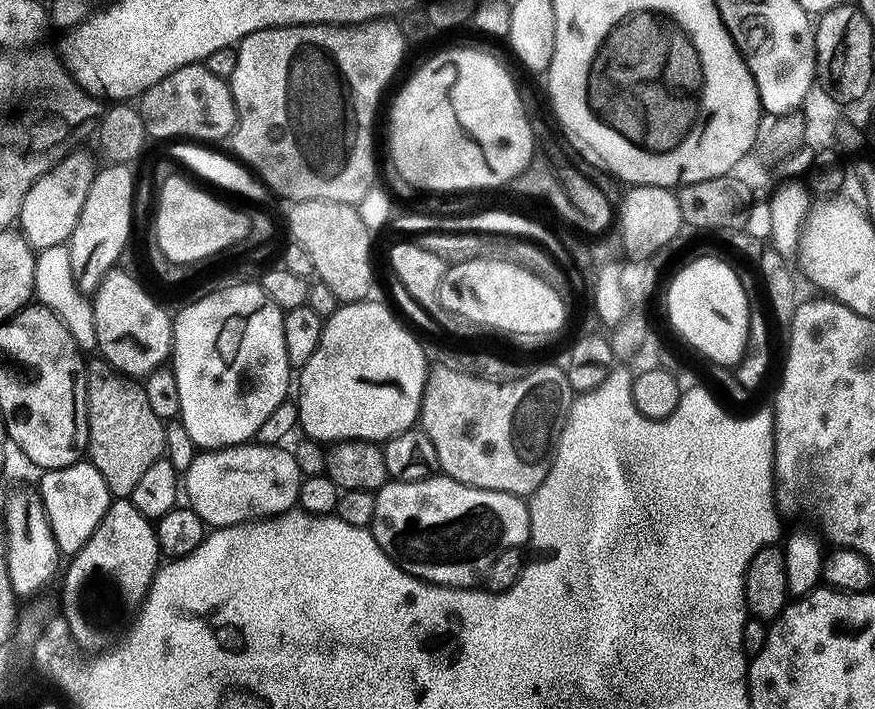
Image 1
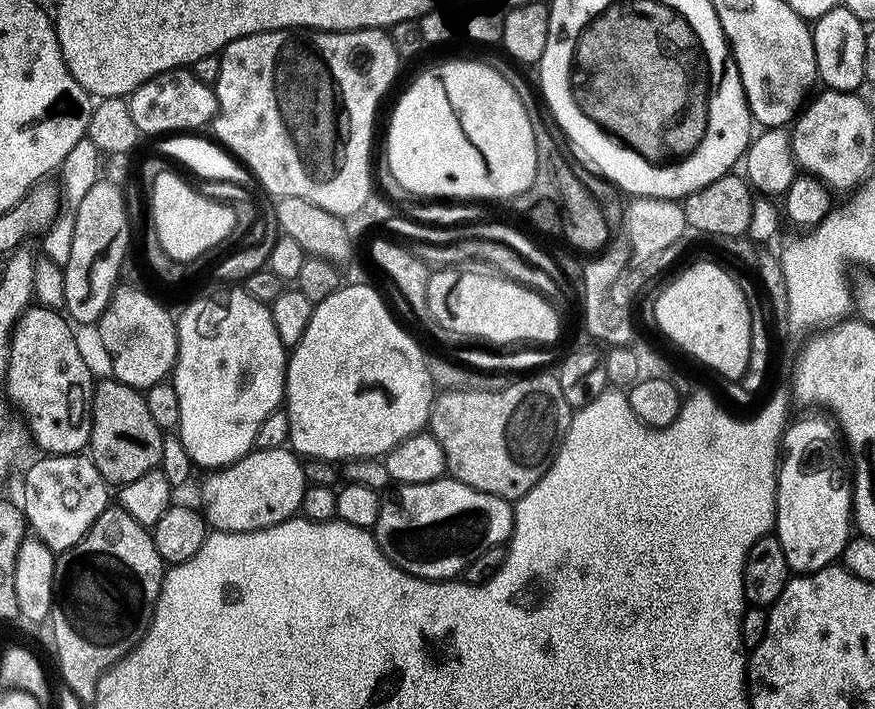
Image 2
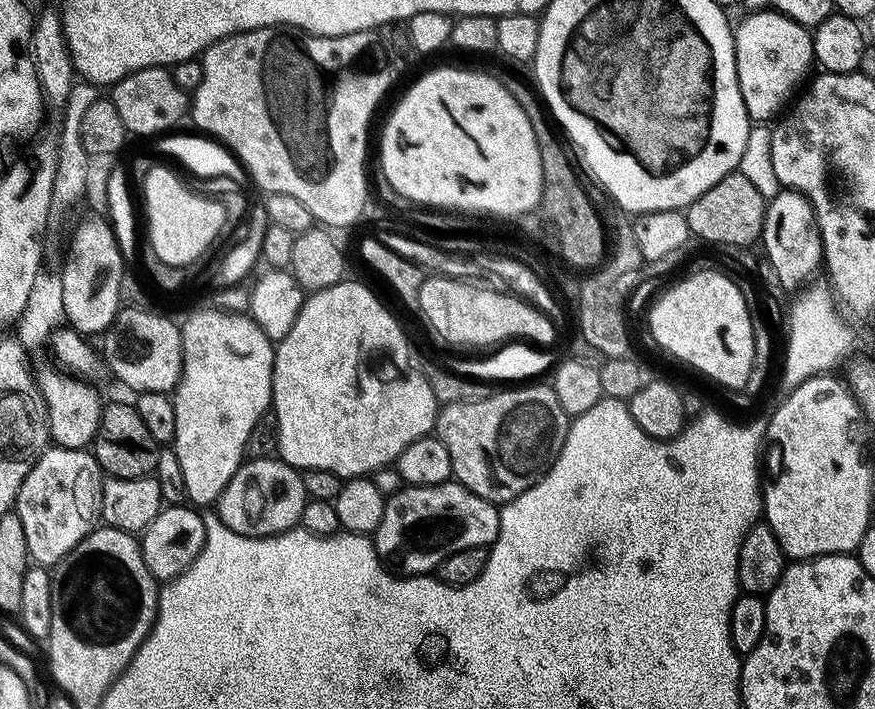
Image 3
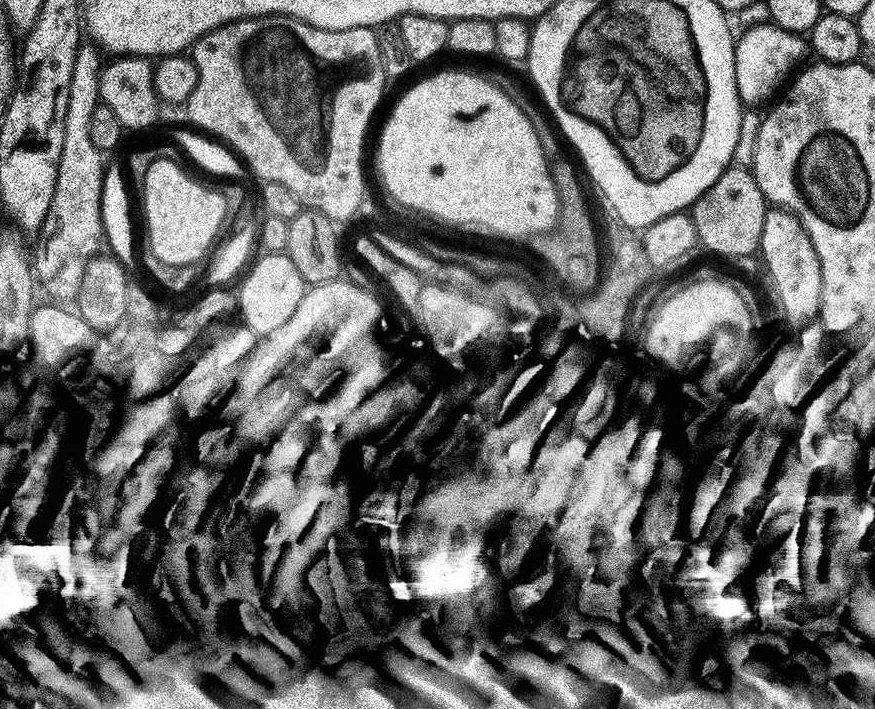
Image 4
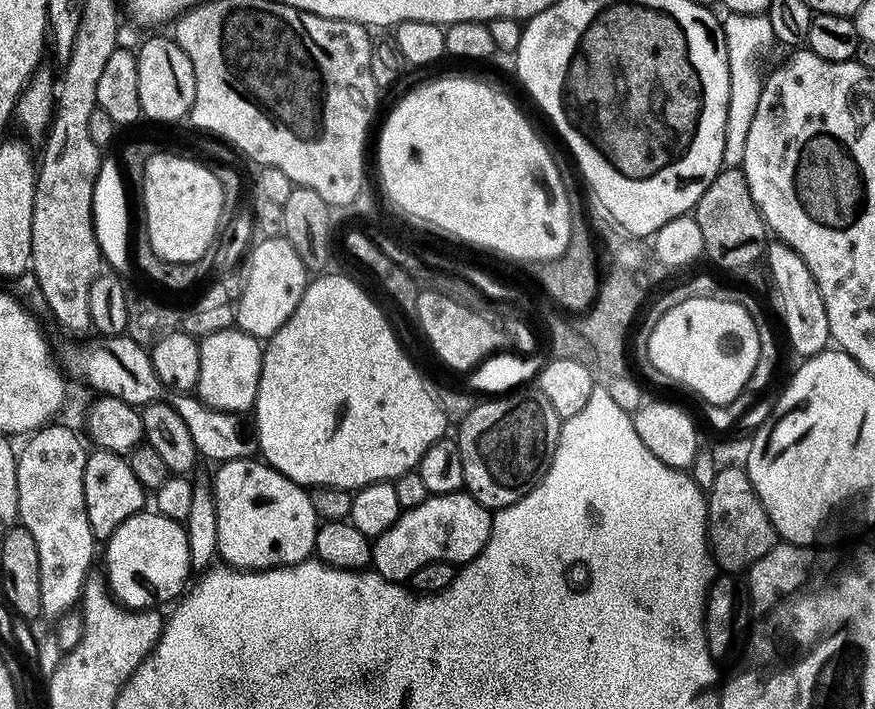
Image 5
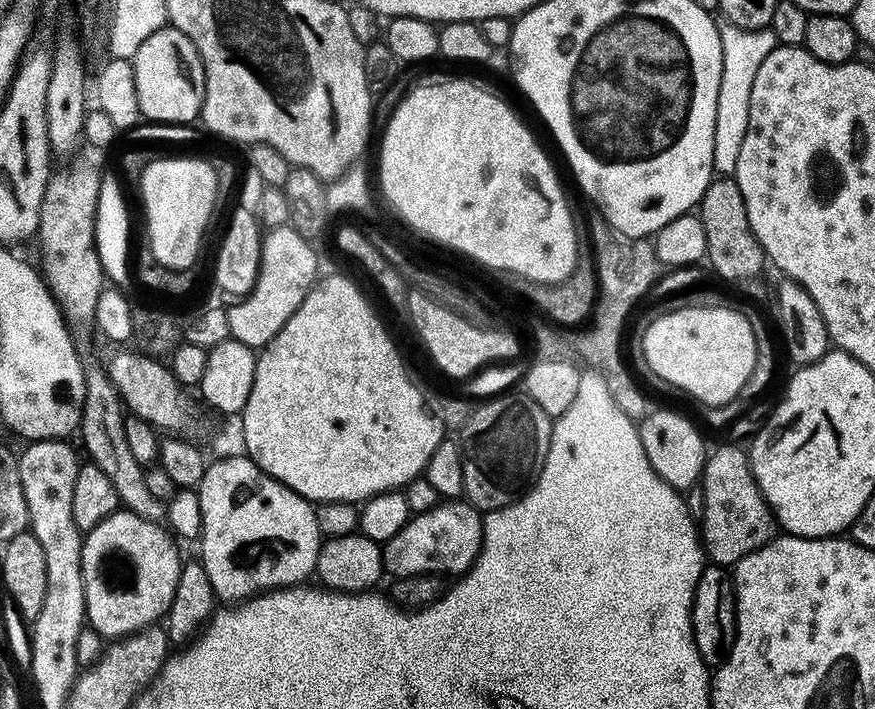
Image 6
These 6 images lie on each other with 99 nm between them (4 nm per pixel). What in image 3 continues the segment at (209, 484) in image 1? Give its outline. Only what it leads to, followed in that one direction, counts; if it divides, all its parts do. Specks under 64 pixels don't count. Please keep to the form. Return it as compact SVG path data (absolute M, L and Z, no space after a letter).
M279 458L249 459L221 494L218 515L226 527L243 536L275 536L299 525L305 503L304 478L297 469Z

